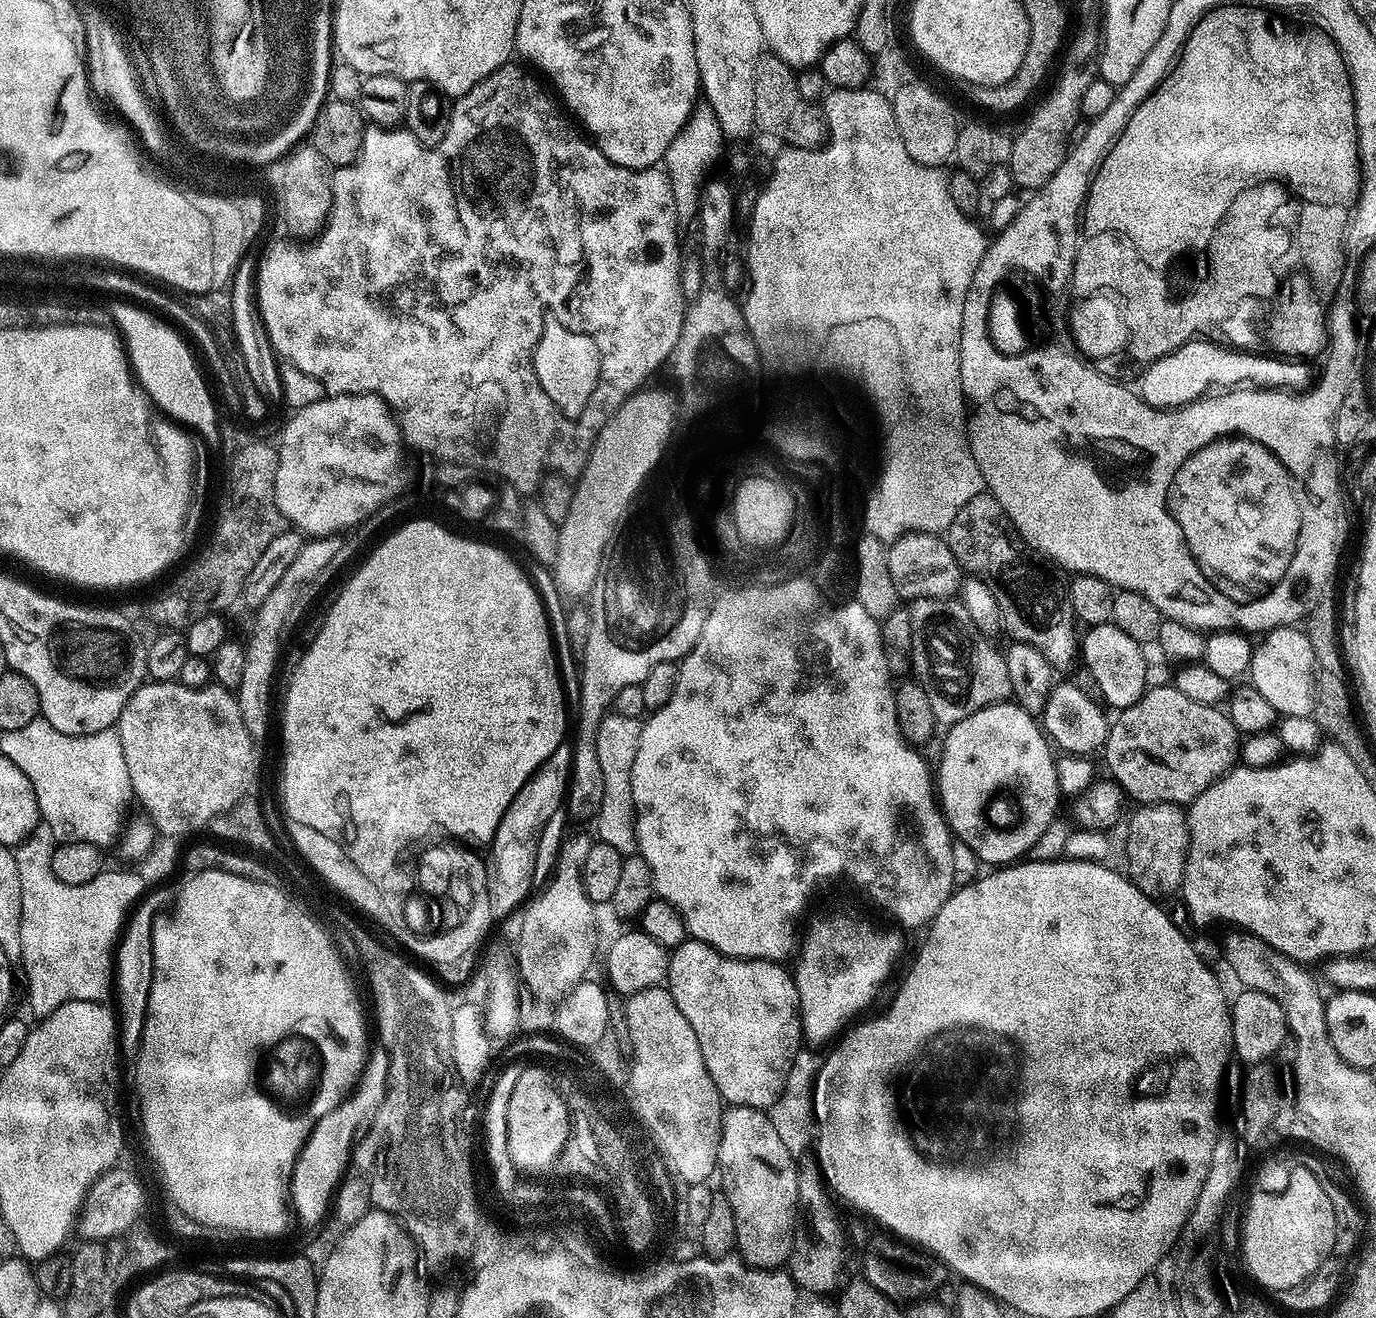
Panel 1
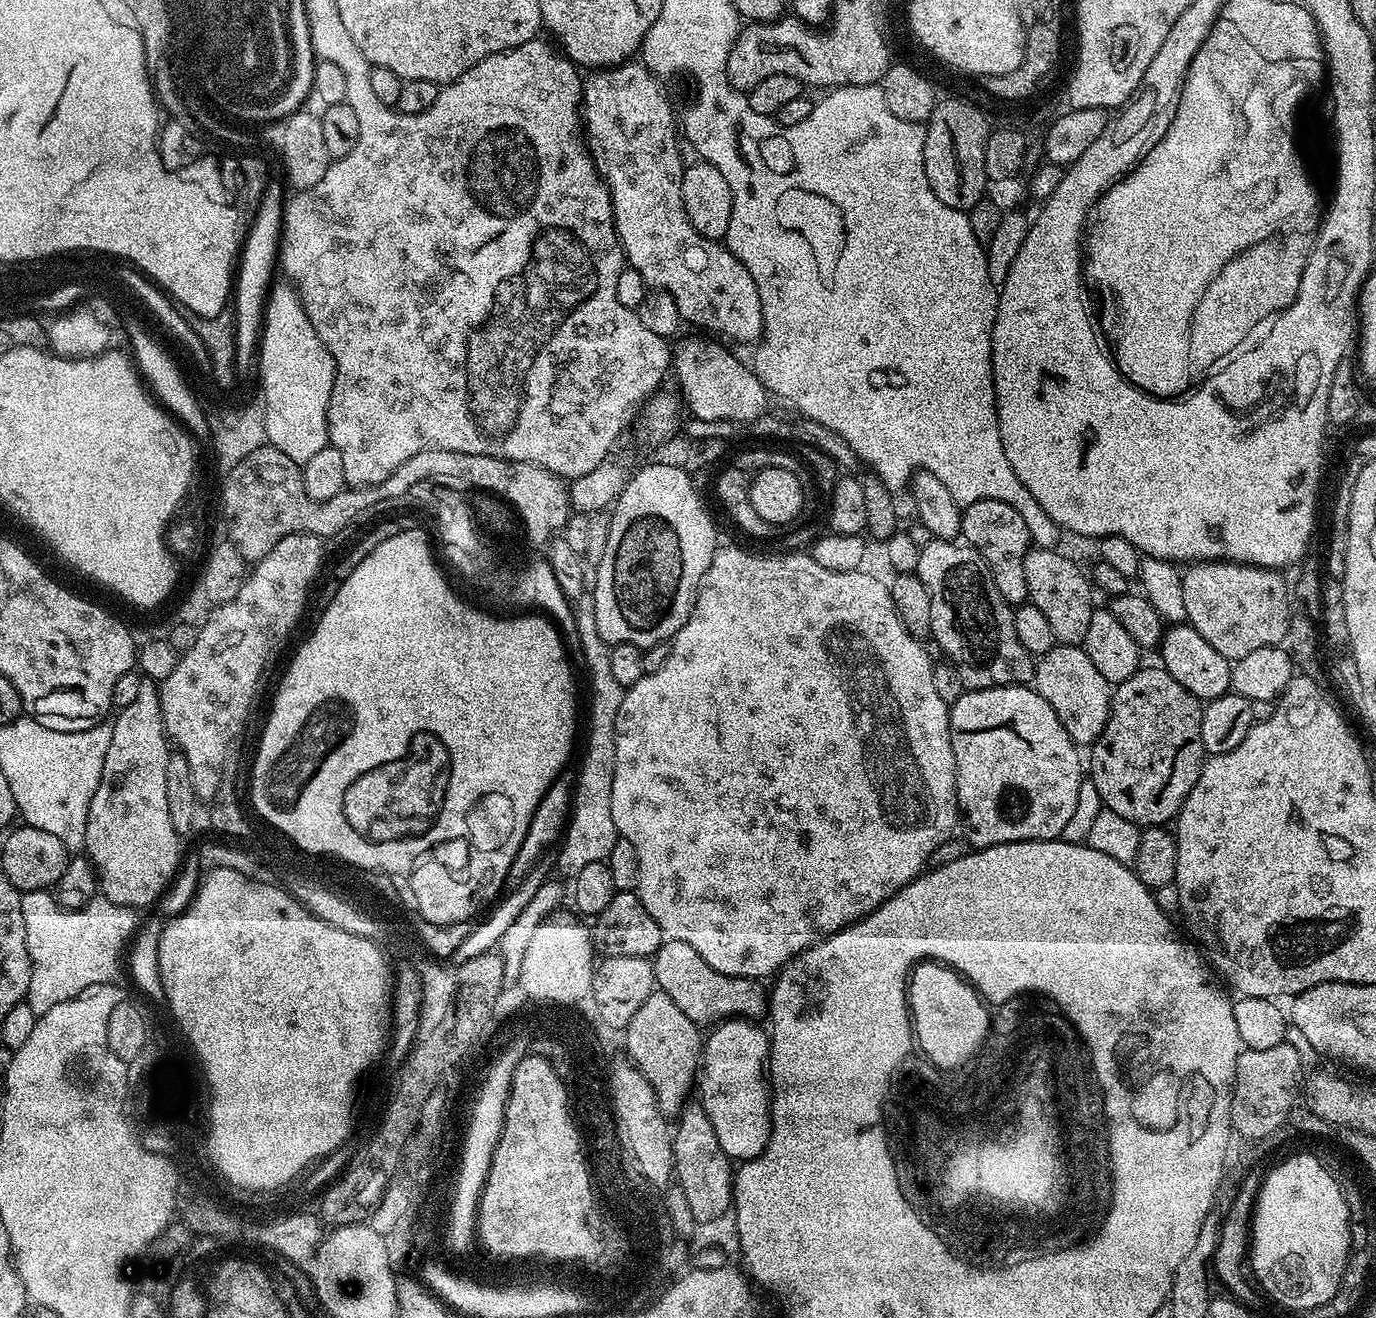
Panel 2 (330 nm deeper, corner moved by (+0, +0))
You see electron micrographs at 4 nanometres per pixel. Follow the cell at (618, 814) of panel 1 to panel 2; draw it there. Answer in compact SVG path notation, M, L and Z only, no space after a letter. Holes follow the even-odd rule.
M583 594L574 600L577 630L581 648L585 655L583 667L588 670L592 683L592 709L588 712L588 749L580 764L580 777L574 780L572 811L562 839L560 853L556 856L556 868L567 878L574 878L585 866L593 862L607 861L610 850L618 838L614 826L614 814L610 814L610 798L614 786L614 762L616 761L616 719L618 706L622 706L625 688L614 678L610 670L610 648L598 634L598 622L594 618L592 597Z

